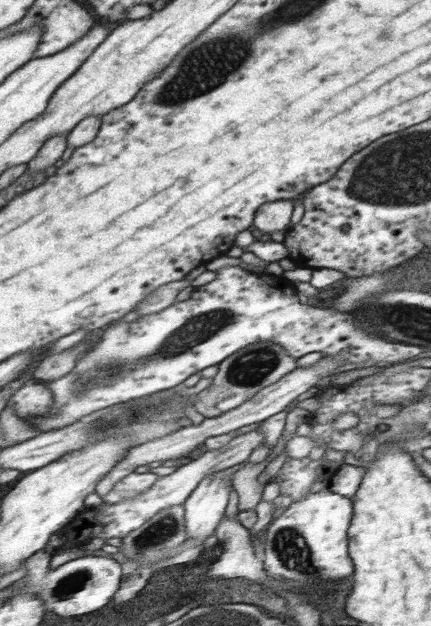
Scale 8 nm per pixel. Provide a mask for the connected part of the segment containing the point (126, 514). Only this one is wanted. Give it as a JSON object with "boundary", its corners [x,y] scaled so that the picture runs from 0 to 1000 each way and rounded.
{"boundary":[[[599,685],[550,695],[527,712],[513,716],[510,720],[478,720],[464,730],[443,732],[441,738],[411,744],[397,757],[371,760],[362,773],[346,778],[346,783],[336,784],[336,789],[327,789],[327,792],[281,797],[281,802],[271,805],[237,802],[223,812],[193,815],[167,835],[160,835],[158,840],[146,845],[144,867],[132,879],[190,875],[195,869],[202,869],[202,866],[216,863],[216,859],[253,863],[258,858],[281,861],[285,856],[295,856],[304,848],[313,848],[316,843],[327,842],[327,837],[343,834],[355,823],[381,815],[381,812],[425,805],[429,797],[452,783],[464,767],[473,765],[480,759],[492,759],[494,754],[573,736],[573,730],[582,725],[582,720],[596,714],[596,711],[610,708],[608,700],[610,693],[601,693]]]}

